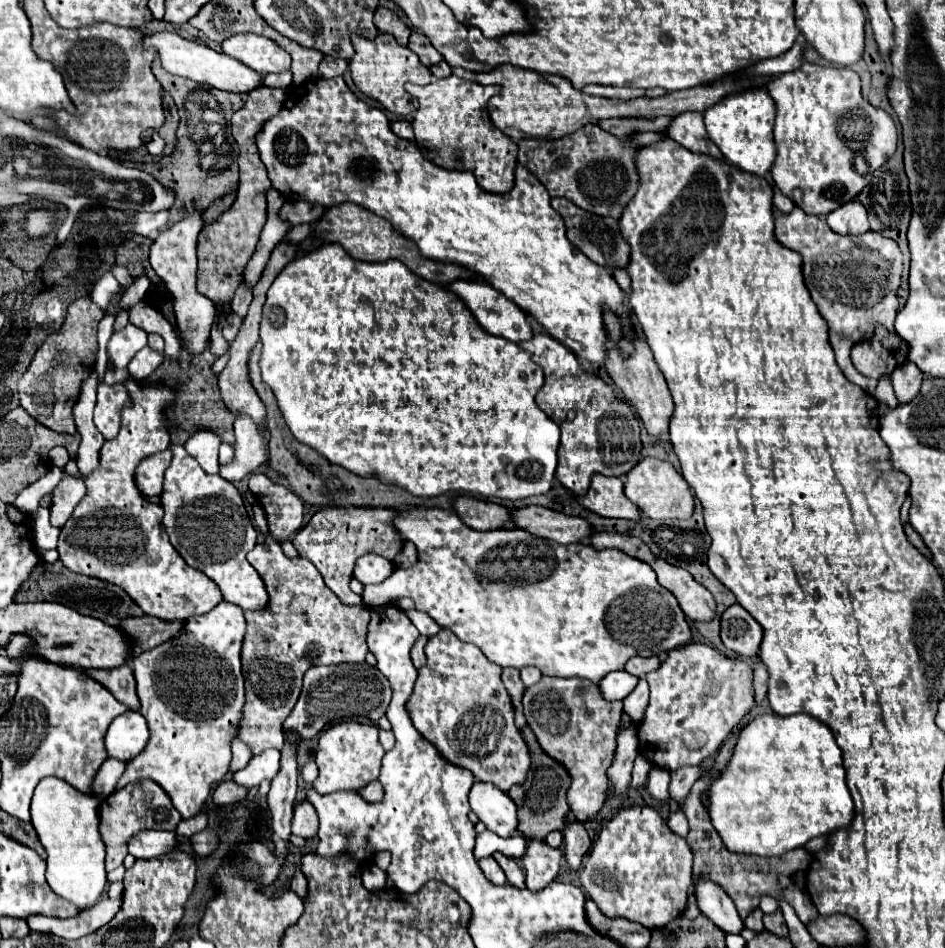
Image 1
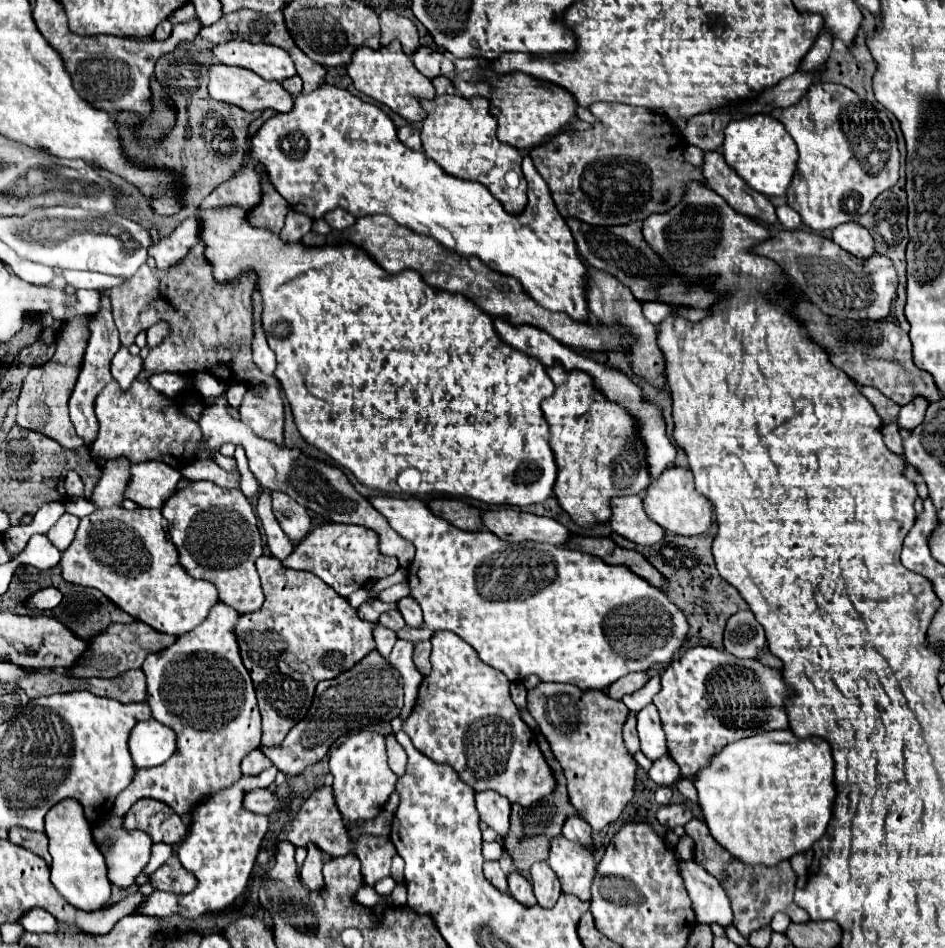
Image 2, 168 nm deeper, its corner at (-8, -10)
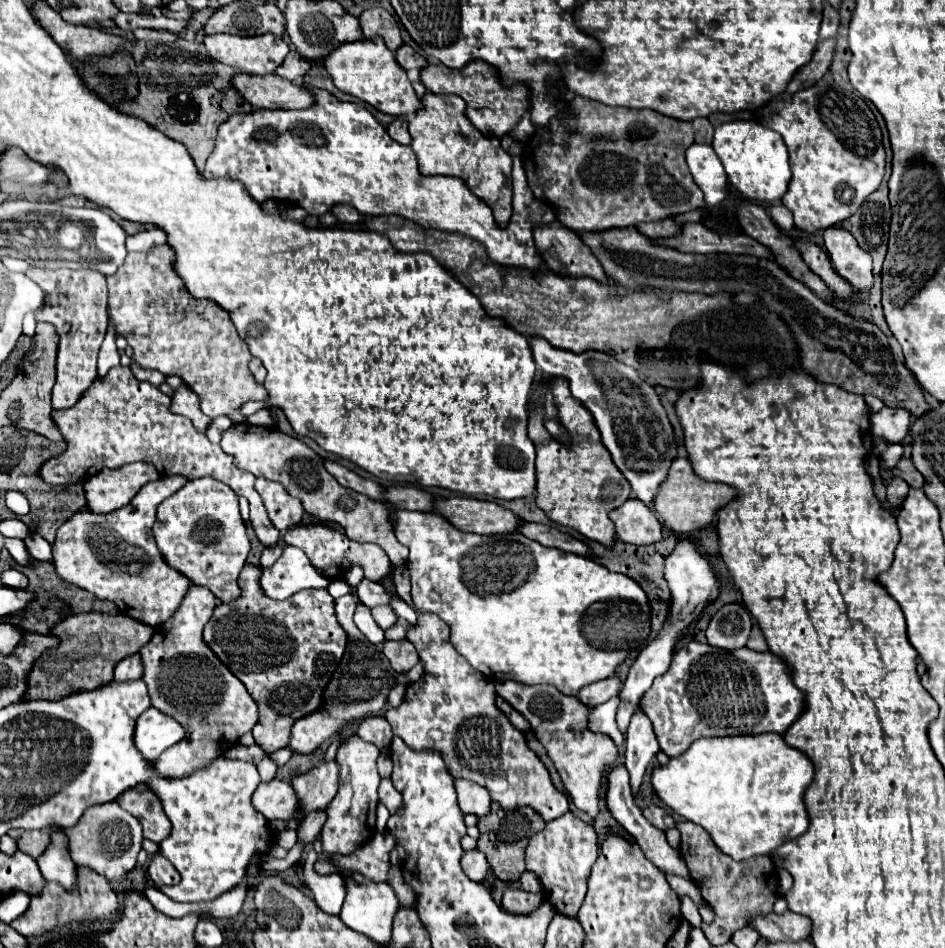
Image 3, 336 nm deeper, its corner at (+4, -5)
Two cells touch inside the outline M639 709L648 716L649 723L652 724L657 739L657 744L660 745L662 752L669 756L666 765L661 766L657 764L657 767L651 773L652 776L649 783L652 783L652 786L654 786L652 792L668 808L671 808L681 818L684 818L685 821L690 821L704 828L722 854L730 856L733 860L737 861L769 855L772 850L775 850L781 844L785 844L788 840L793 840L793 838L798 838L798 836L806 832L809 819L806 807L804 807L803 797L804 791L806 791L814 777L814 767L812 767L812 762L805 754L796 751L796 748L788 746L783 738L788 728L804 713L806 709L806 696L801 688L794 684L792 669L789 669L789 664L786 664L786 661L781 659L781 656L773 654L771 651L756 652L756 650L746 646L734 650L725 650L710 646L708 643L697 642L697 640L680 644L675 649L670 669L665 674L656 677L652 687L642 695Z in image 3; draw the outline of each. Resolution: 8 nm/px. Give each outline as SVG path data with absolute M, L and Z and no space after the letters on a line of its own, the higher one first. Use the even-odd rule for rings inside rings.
M691 640L675 649L670 669L654 679L652 687L642 695L639 709L648 716L662 752L669 758L676 758L700 738L760 735L767 732L784 735L804 713L806 696L794 684L789 664L771 651L756 652L746 646L725 650Z
M767 732L760 735L708 737L695 740L680 756L669 758L666 765L658 765L651 773L652 792L676 814L701 826L708 832L722 854L733 860L769 855L788 840L798 838L809 825L804 807L804 791L814 777L814 767L802 752L791 748L783 735Z

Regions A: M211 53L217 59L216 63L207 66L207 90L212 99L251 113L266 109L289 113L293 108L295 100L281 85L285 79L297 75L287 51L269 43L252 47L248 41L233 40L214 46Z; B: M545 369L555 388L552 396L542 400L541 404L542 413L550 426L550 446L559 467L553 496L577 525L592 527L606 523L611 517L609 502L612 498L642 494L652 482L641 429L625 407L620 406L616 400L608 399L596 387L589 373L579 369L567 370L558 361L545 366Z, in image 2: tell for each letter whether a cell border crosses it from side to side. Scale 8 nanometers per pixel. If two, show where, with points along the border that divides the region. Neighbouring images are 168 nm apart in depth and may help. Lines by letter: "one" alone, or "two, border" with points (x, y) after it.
A: two, border (217, 62), (249, 68), (263, 78), (276, 80), (280, 84)
B: one

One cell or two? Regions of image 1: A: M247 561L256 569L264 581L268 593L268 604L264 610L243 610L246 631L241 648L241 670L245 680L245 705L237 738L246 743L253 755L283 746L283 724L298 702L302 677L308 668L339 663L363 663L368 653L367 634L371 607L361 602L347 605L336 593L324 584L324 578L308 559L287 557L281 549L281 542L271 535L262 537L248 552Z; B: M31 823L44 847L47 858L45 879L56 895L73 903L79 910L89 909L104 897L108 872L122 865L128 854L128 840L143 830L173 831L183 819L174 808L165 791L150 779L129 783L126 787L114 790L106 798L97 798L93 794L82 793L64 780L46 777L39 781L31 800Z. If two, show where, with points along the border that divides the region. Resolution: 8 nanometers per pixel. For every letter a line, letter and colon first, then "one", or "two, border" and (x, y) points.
A: one
B: two, border (102, 799), (98, 807), (98, 831), (105, 846), (104, 868), (107, 872)

